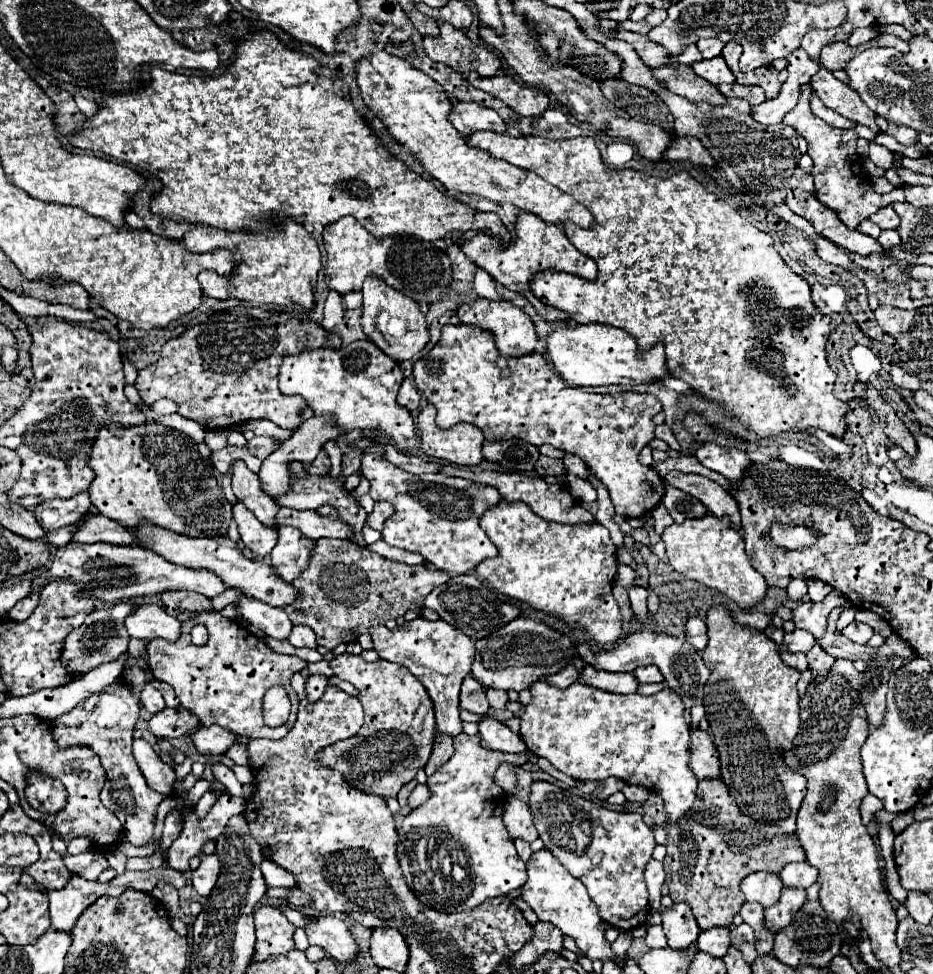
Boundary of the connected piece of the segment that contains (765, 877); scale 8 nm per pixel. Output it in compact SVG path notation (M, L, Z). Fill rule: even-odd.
M755 872L755 874L749 874L741 882L745 900L759 902L765 908L773 906L779 900L781 888L783 888L783 882L779 880L779 876L775 872Z

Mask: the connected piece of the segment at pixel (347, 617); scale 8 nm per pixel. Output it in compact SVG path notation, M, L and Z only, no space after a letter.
M323 538L317 540L309 568L293 580L301 596L285 612L293 624L309 626L317 636L317 644L333 650L339 644L355 642L377 624L397 620L407 610L423 610L427 594L449 578L449 572L431 566L407 566L387 560L353 540Z

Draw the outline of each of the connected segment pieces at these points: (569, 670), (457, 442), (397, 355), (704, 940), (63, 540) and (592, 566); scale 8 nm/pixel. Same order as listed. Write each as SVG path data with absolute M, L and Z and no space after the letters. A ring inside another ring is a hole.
M569 664L561 672L557 672L555 676L547 676L547 678L541 678L541 680L549 682L549 684L553 684L557 688L567 688L567 686L571 686L571 684L575 684L579 680L579 670L573 664Z
M429 404L417 418L419 422L419 438L421 438L421 450L427 456L441 458L459 466L475 466L483 460L481 454L481 444L483 444L483 432L471 424L457 424L449 430L439 430L435 424L435 408Z
M367 276L363 284L363 316L361 316L361 326L363 332L393 360L409 360L417 352L425 348L429 342L429 326L427 320L419 308L419 304L395 288L387 286L379 276Z
M711 928L711 930L703 930L699 934L697 944L699 944L699 950L701 952L707 952L711 956L723 958L727 954L729 940L731 940L729 928Z
M81 522L71 524L71 526L65 526L65 528L59 528L59 530L51 532L51 534L49 534L49 544L57 546L57 548L61 548L63 544L69 544L69 542L71 542L71 536L73 536L73 532L79 528L79 524L81 524Z
M503 500L487 508L479 524L499 550L495 558L487 558L475 568L479 578L515 600L561 616L563 622L587 632L593 646L605 648L621 638L623 618L611 594L617 554L605 526L599 522L571 526L547 522L523 502Z

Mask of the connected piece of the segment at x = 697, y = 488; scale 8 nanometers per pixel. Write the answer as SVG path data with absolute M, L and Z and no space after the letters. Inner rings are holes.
M669 472L665 478L665 484L679 488L691 496L695 496L697 500L701 500L705 504L705 508L709 512L713 512L715 516L723 518L729 516L733 522L735 530L741 530L741 520L739 520L739 508L735 504L735 498L731 498L731 494L727 490L723 490L717 482L699 476L699 474L685 474L685 472Z

